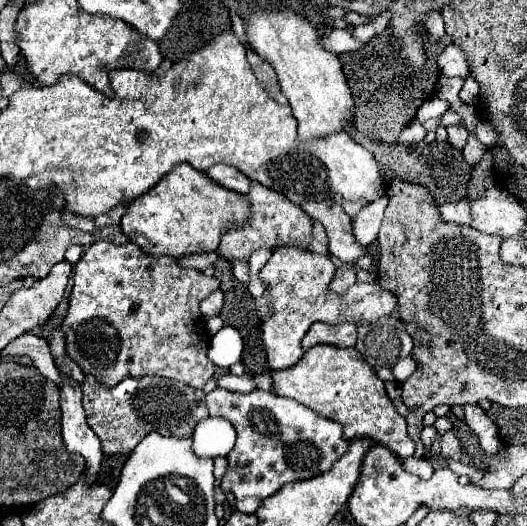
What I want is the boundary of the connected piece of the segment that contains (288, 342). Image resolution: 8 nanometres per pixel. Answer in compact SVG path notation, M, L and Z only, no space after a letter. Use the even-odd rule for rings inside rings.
M294 246L276 248L272 252L270 260L260 272L260 278L268 284L272 294L272 312L262 322L262 342L266 346L266 356L272 370L292 368L304 356L300 340L314 322L376 322L394 310L396 296L384 290L380 284L356 282L346 294L332 294L328 286L334 274L336 266L328 254L316 254L312 250Z

